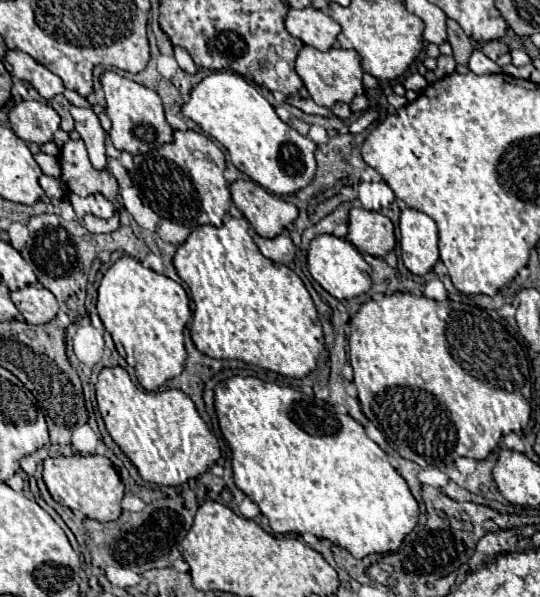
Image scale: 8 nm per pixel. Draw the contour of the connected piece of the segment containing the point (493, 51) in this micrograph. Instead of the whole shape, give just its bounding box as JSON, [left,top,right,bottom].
[482,41,508,61]

